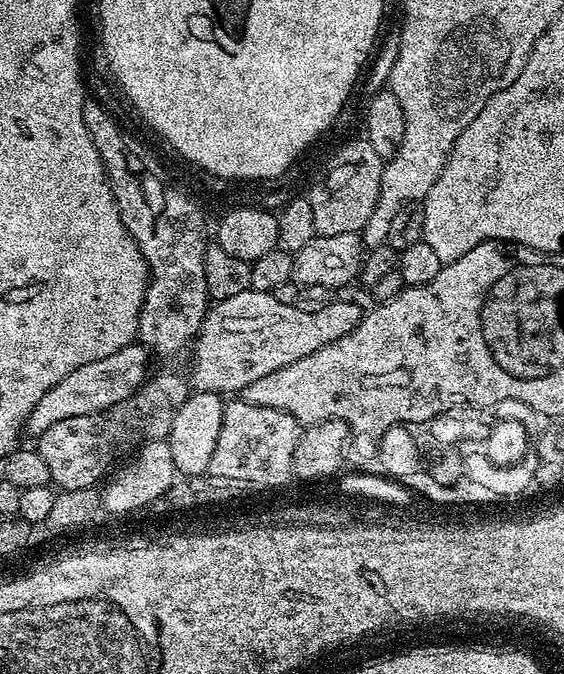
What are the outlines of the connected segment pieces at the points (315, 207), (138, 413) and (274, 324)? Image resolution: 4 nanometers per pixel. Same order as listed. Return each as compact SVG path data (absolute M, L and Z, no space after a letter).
M367 138L359 139L342 145L333 154L332 165L325 170L324 177L312 189L307 189L310 211L314 214L314 230L318 236L363 233L366 222L370 222L370 214L374 214L386 162L374 151L374 146L370 146Z
M164 372L161 376L155 376L145 380L144 385L126 402L118 402L118 406L110 406L110 410L102 410L98 414L62 418L39 436L38 450L46 461L46 466L50 466L50 478L57 489L82 490L99 485L113 471L117 462L132 456L144 444L167 441L170 426L174 423L174 414L182 410L182 402L186 402L190 395L190 384L176 372Z
M251 290L242 294L234 294L234 298L217 300L208 309L208 317L200 328L200 335L194 341L191 349L192 376L190 384L198 392L219 392L221 394L238 394L250 382L258 382L258 378L266 378L266 374L274 374L274 370L282 370L300 358L330 346L338 338L350 334L358 326L362 315L359 308L352 300L337 298L326 310L317 310L315 314L305 314L296 306L286 306L286 302L278 302L270 292L253 292Z

